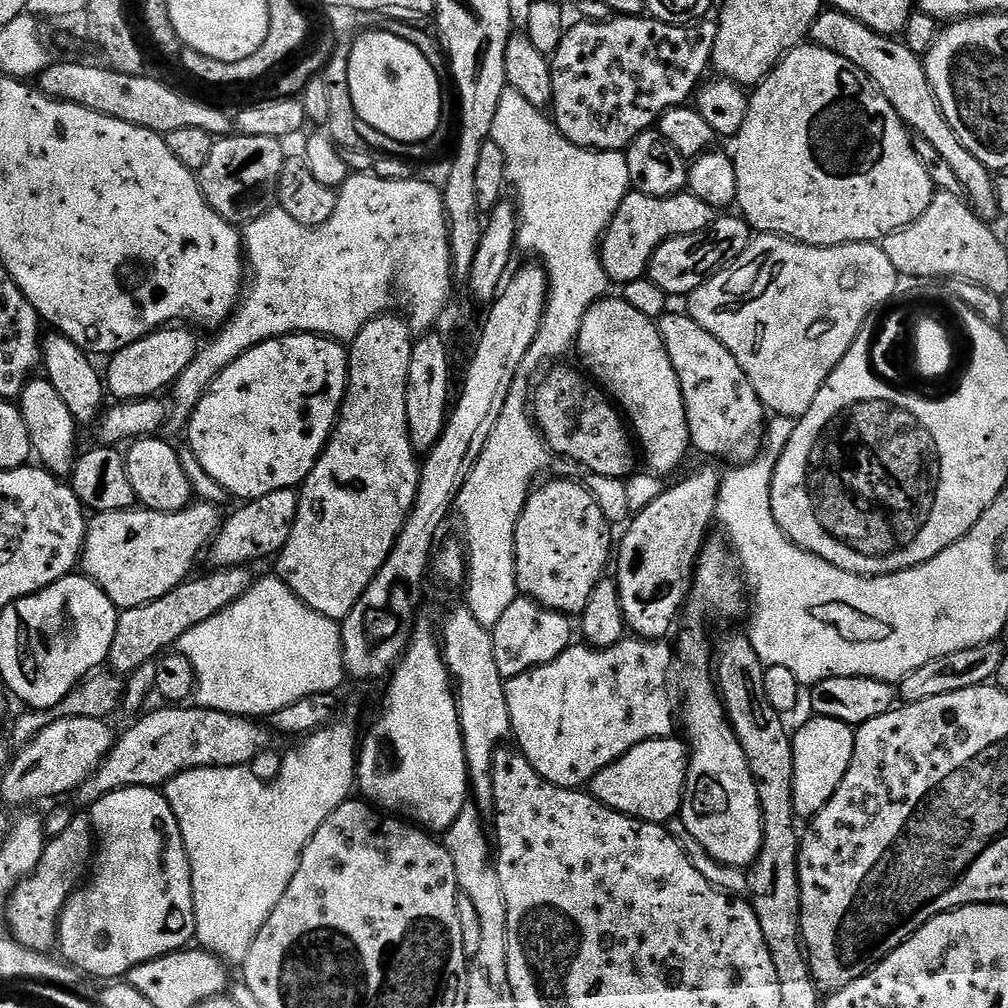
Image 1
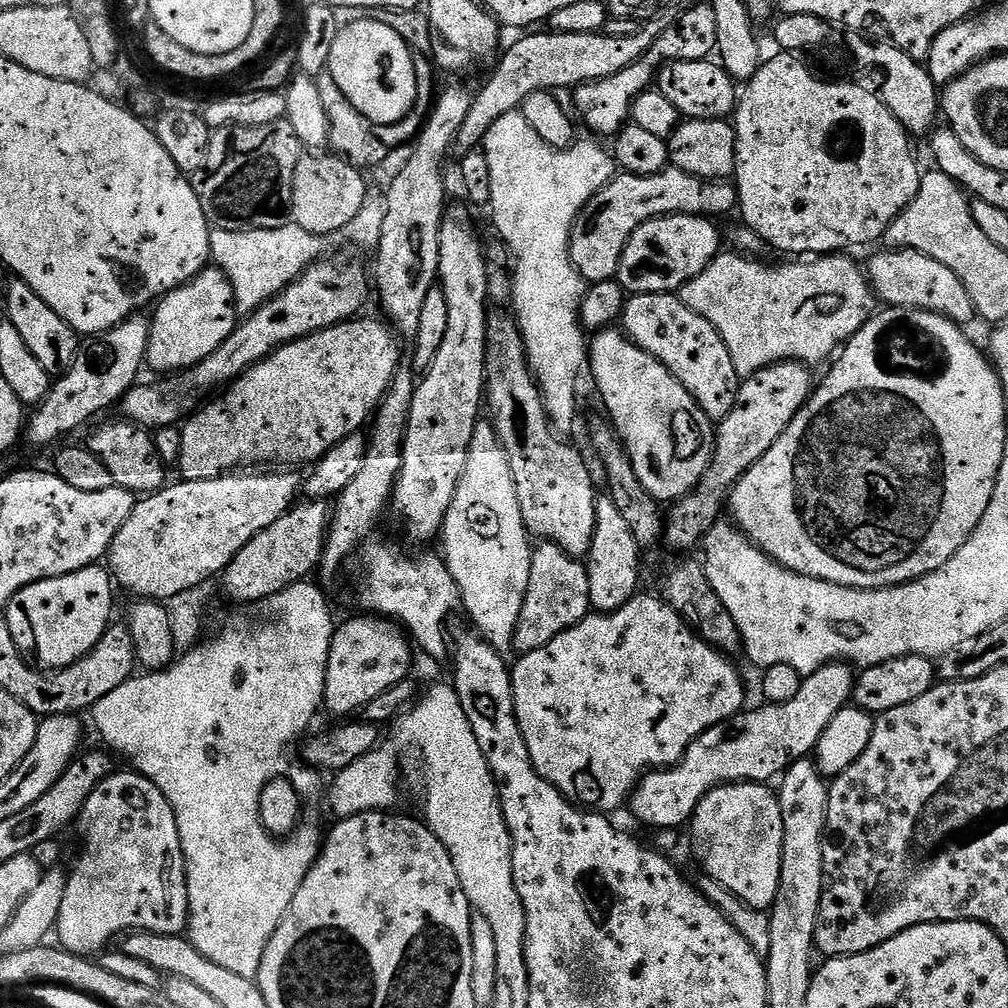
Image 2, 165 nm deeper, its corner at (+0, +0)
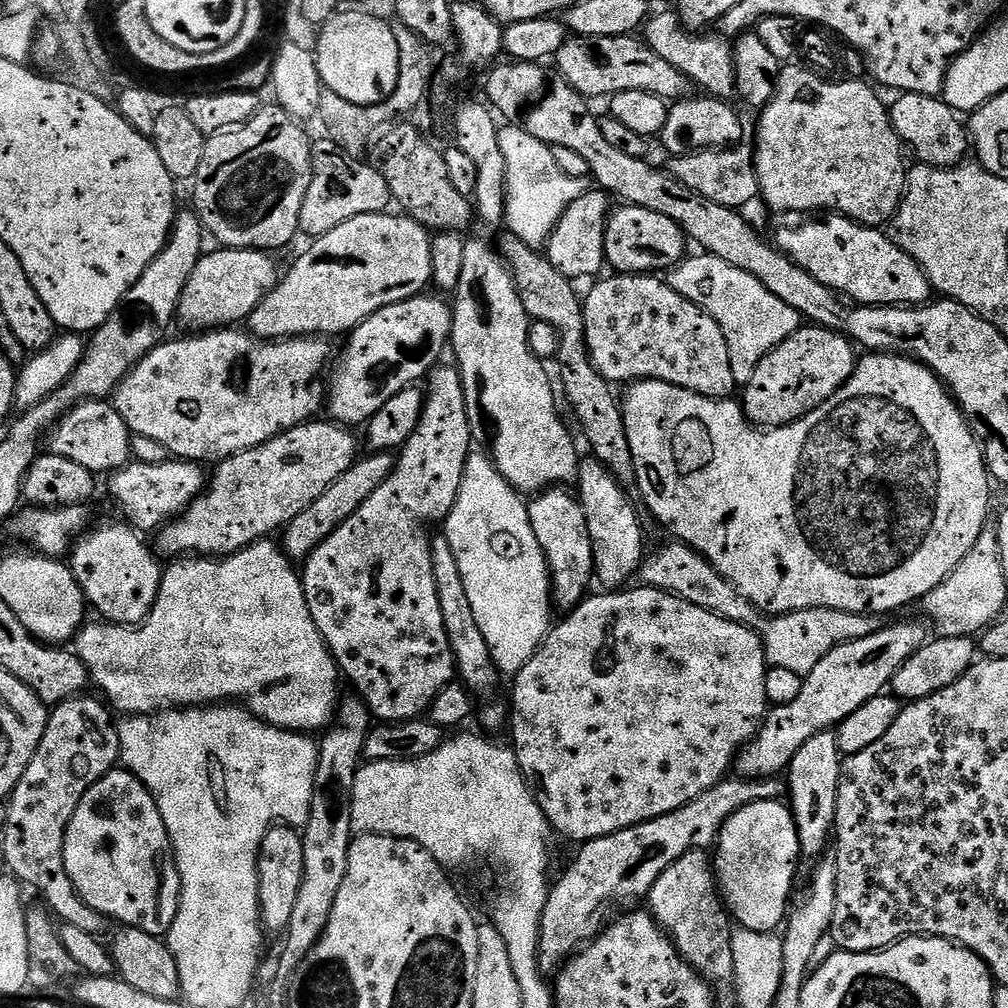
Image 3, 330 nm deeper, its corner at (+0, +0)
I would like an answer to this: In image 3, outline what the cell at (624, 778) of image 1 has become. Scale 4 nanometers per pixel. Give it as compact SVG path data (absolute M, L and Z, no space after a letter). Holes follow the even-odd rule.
M904 620L889 628L877 627L866 638L851 640L830 650L830 654L826 654L826 658L822 658L822 662L818 662L818 666L804 677L798 698L794 698L794 702L775 705L764 717L755 738L736 755L735 771L740 771L737 773L746 780L779 777L809 738L835 729L836 725L850 718L858 706L870 702L870 698L881 695L891 685L902 662L928 643L930 632L925 628L916 620Z

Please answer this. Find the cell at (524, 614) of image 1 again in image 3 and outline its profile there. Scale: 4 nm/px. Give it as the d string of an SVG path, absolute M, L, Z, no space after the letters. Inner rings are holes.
M567 487L546 488L527 501L530 526L542 546L552 578L552 599L557 609L571 610L589 595L588 583L593 583L594 546L590 542L590 526L579 499Z

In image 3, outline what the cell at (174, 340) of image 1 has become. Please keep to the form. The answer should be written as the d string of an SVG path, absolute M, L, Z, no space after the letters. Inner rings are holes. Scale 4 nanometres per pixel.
M223 246L215 249L217 252L211 252L211 250L205 251L201 255L198 266L194 266L194 274L190 274L190 282L186 282L186 290L182 290L182 298L180 299L180 311L178 313L179 323L184 323L186 327L192 328L188 330L219 330L229 326L236 326L240 323L247 321L248 316L258 306L258 302L262 302L262 298L266 298L266 294L270 294L275 290L276 285L280 283L280 277L282 275L282 268L279 268L274 261L271 260L267 251L259 248L225 248Z

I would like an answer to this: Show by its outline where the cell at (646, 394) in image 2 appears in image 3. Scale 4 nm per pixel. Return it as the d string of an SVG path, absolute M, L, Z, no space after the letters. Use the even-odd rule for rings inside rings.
M874 352L861 355L856 361L856 369L852 377L829 400L822 402L822 406L818 406L810 414L802 417L802 419L795 420L793 424L767 430L753 424L744 412L743 407L737 401L735 404L735 399L732 398L711 400L708 396L691 392L685 388L679 388L673 384L667 384L661 380L637 380L629 383L627 388L628 393L622 396L626 438L630 438L630 454L634 458L634 470L636 471L635 487L637 489L640 488L645 502L648 503L649 510L656 515L658 523L665 524L676 535L673 537L679 543L689 544L694 551L706 557L714 566L714 570L718 570L718 574L722 574L722 578L729 580L755 606L757 612L767 614L769 617L784 616L788 612L801 612L802 610L810 610L811 608L829 608L830 610L838 610L839 612L866 616L877 614L876 612L896 612L899 608L904 608L907 604L914 603L915 600L916 603L923 601L924 596L930 594L930 590L937 588L956 569L958 562L962 562L962 558L966 558L966 554L970 554L970 550L976 545L978 538L983 534L986 525L989 523L988 484L990 485L990 473L987 464L984 462L984 449L980 447L980 441L973 434L972 427L968 425L968 420L964 417L964 413L961 412L959 404L952 399L944 381L938 379L927 366L913 357L903 354L889 354L887 352Z

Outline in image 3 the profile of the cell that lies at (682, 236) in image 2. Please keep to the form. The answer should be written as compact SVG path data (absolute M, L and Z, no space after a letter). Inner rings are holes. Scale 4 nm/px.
M624 204L608 217L604 235L604 259L609 269L620 274L664 274L685 259L686 237L683 228L666 214Z

